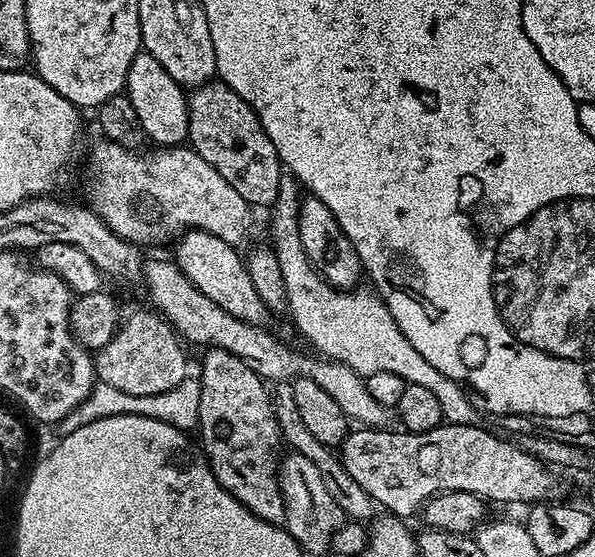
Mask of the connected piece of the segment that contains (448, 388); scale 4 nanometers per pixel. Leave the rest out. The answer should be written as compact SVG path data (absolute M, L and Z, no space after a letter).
M283 177L282 185L278 188L278 199L272 207L274 215L270 218L270 230L274 233L272 249L278 258L282 279L286 282L288 318L294 321L295 328L318 349L315 351L319 355L342 362L363 376L372 372L396 372L396 376L405 378L407 383L415 382L429 388L436 395L436 400L440 400L442 416L447 423L475 425L479 421L479 407L475 399L467 393L461 382L432 368L432 364L428 364L428 360L424 360L424 356L420 356L420 352L416 352L416 348L408 344L408 336L400 332L396 320L392 320L392 312L388 312L377 293L369 289L362 290L363 288L338 290L316 273L300 244L300 193L297 189L299 187L293 177Z

